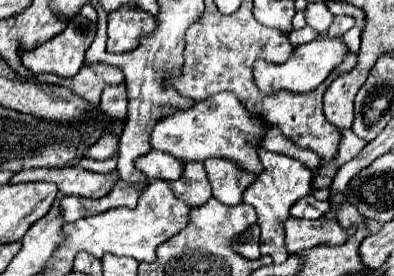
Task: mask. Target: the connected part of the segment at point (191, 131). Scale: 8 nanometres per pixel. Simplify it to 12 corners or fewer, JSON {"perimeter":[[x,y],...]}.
{"perimeter":[[224,91],[160,119],[152,149],[260,175],[270,125]]}

